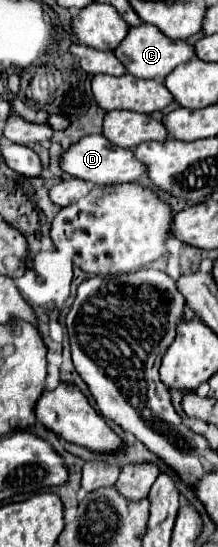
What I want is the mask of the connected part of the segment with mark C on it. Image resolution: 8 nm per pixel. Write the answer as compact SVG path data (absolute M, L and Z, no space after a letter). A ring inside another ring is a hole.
M141 24L141 26L131 28L127 38L119 44L119 48L115 48L115 54L123 62L123 66L127 68L129 74L133 74L137 78L157 80L157 82L163 82L175 66L195 58L195 50L191 44L187 44L185 40L183 42L167 40L167 36L163 36L163 32L159 32L159 28L153 28L153 24Z

